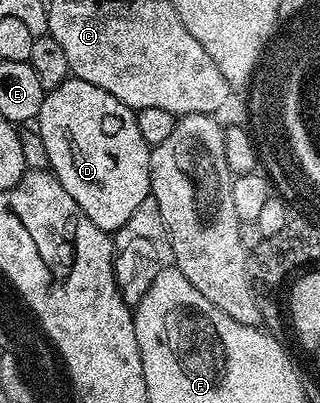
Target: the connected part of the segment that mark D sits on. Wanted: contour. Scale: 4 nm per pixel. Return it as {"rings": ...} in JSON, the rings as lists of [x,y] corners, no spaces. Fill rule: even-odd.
{"rings":[[[70,77],[62,81],[52,91],[45,94],[42,109],[34,120],[35,130],[42,137],[42,145],[46,145],[48,165],[57,181],[78,201],[80,208],[98,225],[98,229],[114,233],[150,197],[152,182],[150,181],[150,144],[138,130],[136,111],[127,107],[118,97],[106,93],[106,89],[98,89],[98,85],[90,85],[90,81]]]}

